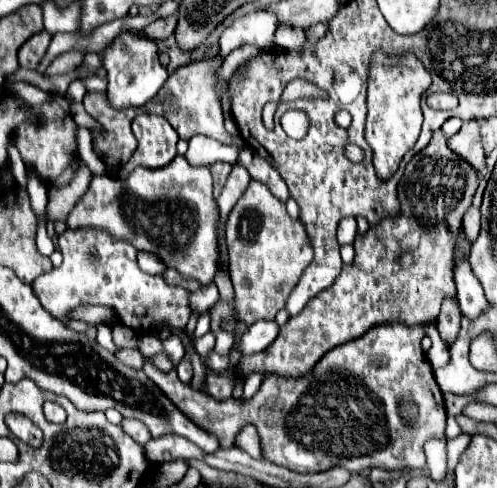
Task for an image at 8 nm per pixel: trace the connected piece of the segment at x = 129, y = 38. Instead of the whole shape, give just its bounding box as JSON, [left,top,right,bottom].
[101,32,167,108]

